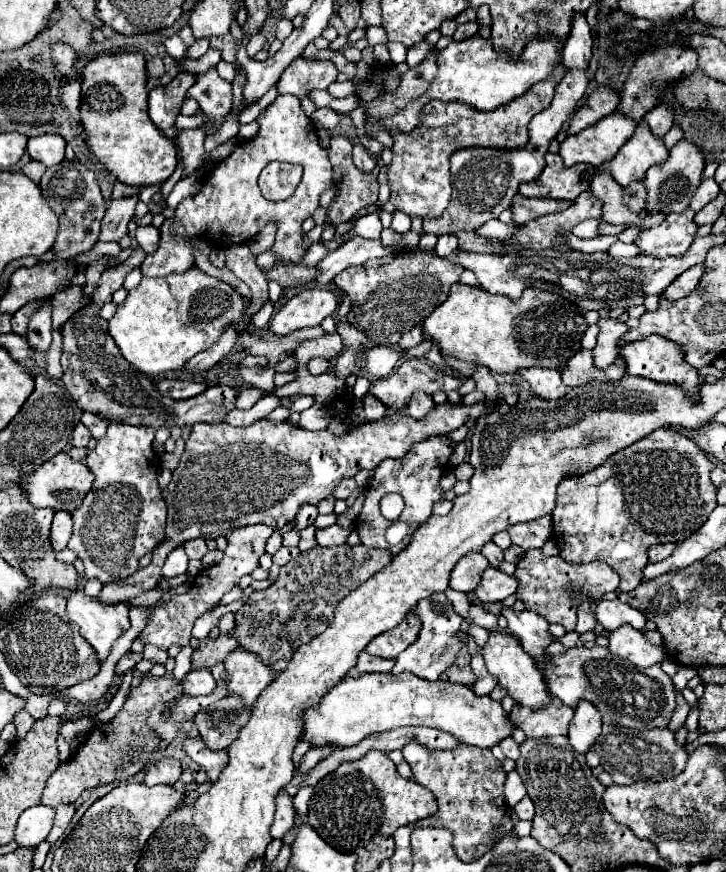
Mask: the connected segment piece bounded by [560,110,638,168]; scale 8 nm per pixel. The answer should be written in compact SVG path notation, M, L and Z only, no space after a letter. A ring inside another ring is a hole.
M616 110L594 126L568 136L560 144L560 156L566 166L586 162L598 168L616 156L620 146L634 134L636 126L636 120Z

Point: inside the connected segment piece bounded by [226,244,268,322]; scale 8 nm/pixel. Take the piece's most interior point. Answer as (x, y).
(239, 259)

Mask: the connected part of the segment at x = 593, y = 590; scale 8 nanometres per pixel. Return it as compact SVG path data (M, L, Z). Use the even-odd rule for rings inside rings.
M542 550L524 552L514 576L520 582L518 600L522 600L528 610L544 616L548 622L562 624L568 632L572 632L576 626L576 606L580 604L580 594L592 594L592 598L600 598L604 592L616 590L620 584L620 576L604 562L570 564L560 556L548 558L542 554Z

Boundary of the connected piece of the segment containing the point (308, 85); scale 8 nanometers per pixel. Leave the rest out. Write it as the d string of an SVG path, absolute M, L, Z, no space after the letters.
M298 56L280 76L276 88L278 94L294 94L298 98L308 96L312 90L326 90L336 82L338 70L330 60L306 60Z

